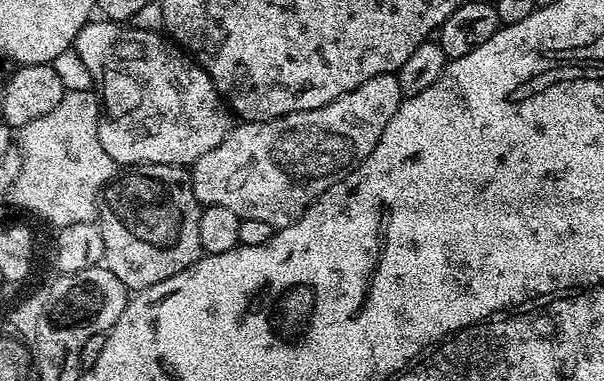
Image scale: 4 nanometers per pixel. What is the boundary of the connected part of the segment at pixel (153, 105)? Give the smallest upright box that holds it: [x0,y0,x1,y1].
[75,18,231,166]

